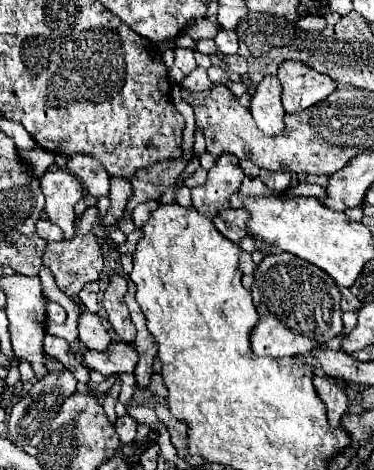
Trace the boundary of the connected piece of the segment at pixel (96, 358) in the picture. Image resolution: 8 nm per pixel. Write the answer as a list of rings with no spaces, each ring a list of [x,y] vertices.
[[[114,340],[108,346],[108,350],[104,350],[104,352],[88,350],[82,356],[82,362],[86,362],[86,366],[90,370],[96,370],[108,378],[112,374],[132,372],[136,362],[138,362],[138,352],[136,352],[136,346],[132,342],[124,344],[122,340],[118,340],[118,342]]]

